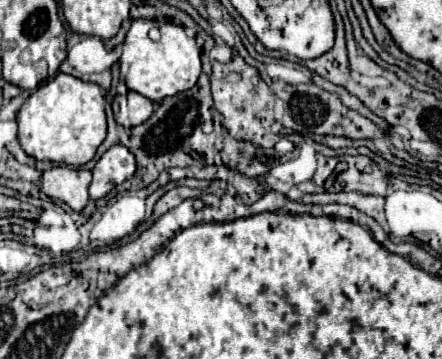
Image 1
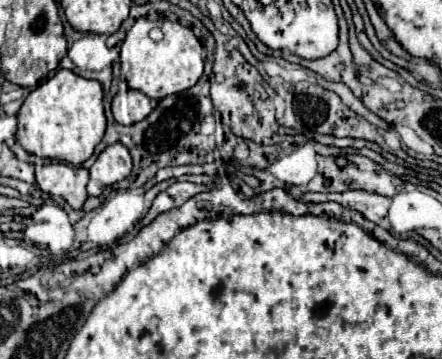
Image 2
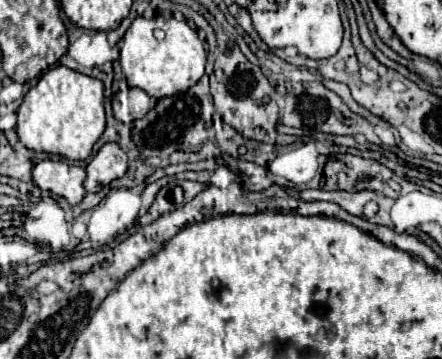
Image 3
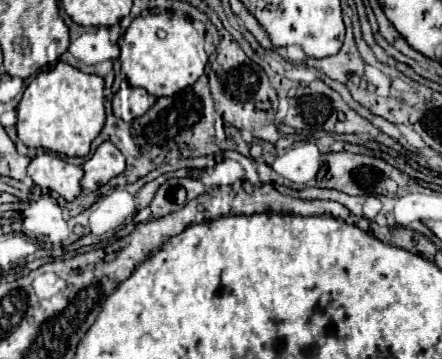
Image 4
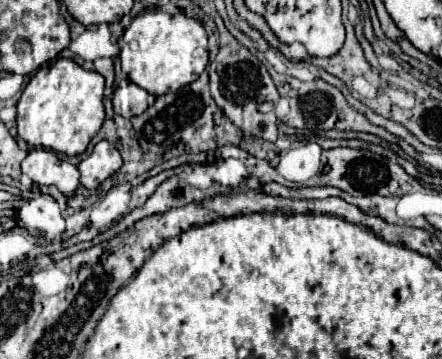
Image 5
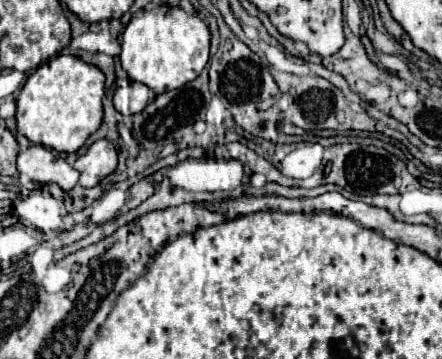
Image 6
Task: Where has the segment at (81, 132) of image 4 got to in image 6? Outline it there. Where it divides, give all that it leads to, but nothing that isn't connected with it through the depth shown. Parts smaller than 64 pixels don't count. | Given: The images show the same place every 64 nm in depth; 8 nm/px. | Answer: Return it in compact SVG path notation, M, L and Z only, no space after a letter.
M60 54L38 66L20 90L20 96L16 100L18 134L26 136L32 144L40 144L56 152L78 152L86 144L88 136L94 134L102 124L102 98L102 70L84 64L76 56Z

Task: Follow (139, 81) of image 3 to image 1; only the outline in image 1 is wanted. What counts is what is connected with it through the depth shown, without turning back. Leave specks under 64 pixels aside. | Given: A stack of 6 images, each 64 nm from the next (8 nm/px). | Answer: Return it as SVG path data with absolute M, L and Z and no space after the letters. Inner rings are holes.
M134 20L126 40L124 52L120 58L120 76L124 78L128 90L134 90L154 102L164 100L166 96L174 96L178 92L190 90L200 76L200 50L192 38L184 32L184 28L176 24L160 24L156 20ZM158 26L162 30L162 38L158 42L148 38L148 30Z

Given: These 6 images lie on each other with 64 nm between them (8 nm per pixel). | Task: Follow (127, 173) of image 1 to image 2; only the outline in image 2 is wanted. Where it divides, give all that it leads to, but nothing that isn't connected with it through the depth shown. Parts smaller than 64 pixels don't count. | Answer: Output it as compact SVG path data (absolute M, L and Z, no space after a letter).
M122 144L108 146L92 164L90 168L90 182L88 182L88 194L100 196L106 186L112 186L124 178L128 178L132 172L132 156Z

